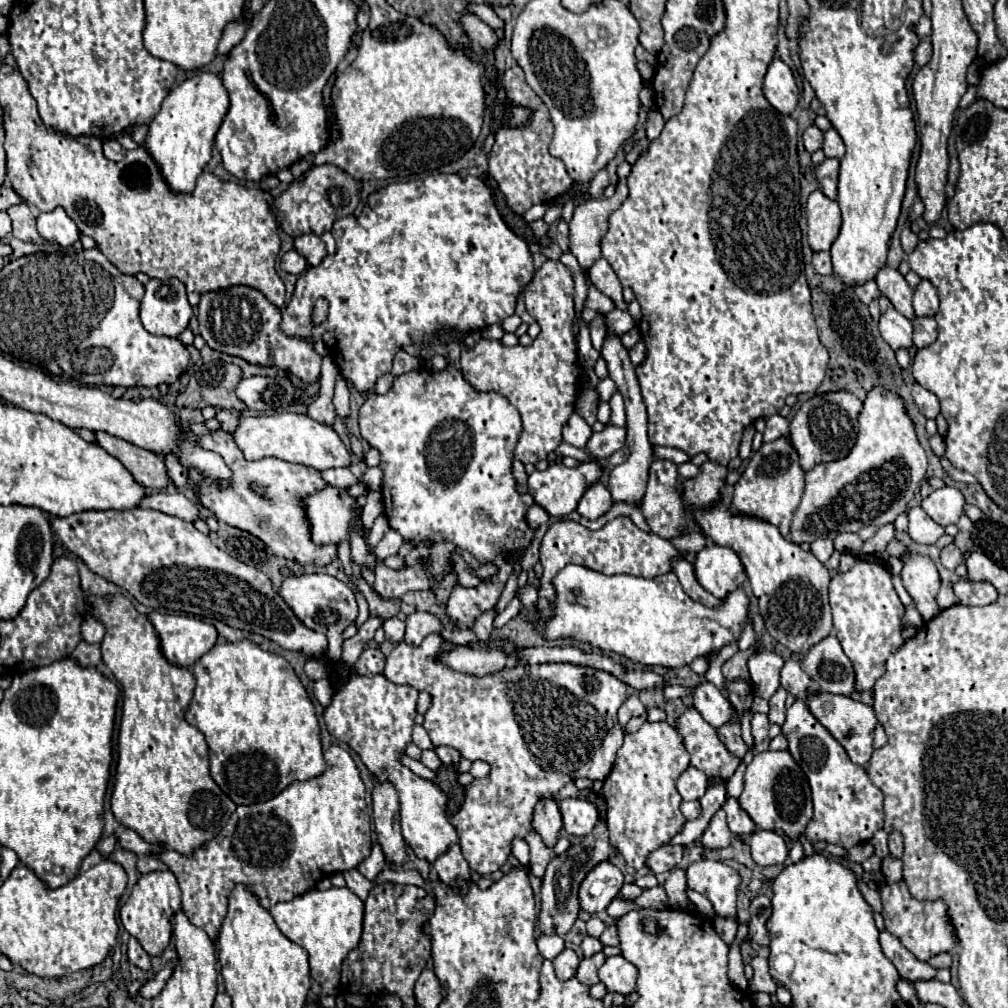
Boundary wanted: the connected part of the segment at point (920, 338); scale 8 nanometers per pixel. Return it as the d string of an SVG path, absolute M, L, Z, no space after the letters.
M914 318L914 346L924 348L936 340L936 320L934 318Z

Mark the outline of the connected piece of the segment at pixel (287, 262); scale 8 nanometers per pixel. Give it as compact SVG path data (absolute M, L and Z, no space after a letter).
M290 250L290 252L286 252L286 254L282 256L280 268L282 268L284 272L288 272L288 274L296 274L296 276L300 276L300 274L306 272L308 262L306 262L306 258L300 256L296 250Z

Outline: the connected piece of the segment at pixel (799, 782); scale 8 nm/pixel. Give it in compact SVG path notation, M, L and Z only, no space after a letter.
M766 750L754 756L744 772L744 792L738 802L758 828L782 832L793 841L788 853L793 863L802 859L804 850L798 836L806 832L806 826L812 820L812 792L806 774L788 750Z

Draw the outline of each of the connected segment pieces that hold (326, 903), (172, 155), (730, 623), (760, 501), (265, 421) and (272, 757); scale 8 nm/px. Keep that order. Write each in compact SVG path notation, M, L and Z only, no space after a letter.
M328 888L328 890L310 890L302 896L296 896L290 902L280 902L270 908L270 914L280 928L280 932L290 938L294 944L302 946L310 958L310 976L322 984L322 996L338 994L340 984L340 966L344 956L362 936L364 922L364 902L350 888Z
M198 70L192 78L184 80L164 98L160 112L150 122L146 148L160 164L168 186L174 192L192 192L198 174L210 162L214 136L230 108L230 96L218 74Z
M568 564L556 574L552 586L556 590L552 618L544 618L538 608L538 586L526 584L516 588L520 614L530 618L542 638L574 638L592 646L592 650L612 652L642 666L688 666L692 660L708 656L728 642L738 640L746 622L748 596L744 588L730 592L724 604L706 608L682 590L672 572L660 578L638 578L630 574L604 576L580 564Z
M782 436L774 442L764 442L762 448L752 454L748 468L740 476L738 484L734 486L734 498L730 508L734 512L762 518L774 524L782 536L788 536L792 514L796 512L804 492L804 474L806 472L800 466L800 456L788 436Z
M278 412L272 416L242 416L240 426L234 432L234 440L238 448L244 452L246 460L260 460L266 456L280 458L292 464L310 466L316 470L326 468L342 468L350 466L350 452L344 448L338 434L328 424L320 424L306 414L294 412Z
M238 640L238 642L216 642L194 666L192 666L192 674L196 678L196 690L192 696L192 702L186 710L186 720L188 724L196 726L204 736L206 736L206 744L210 748L210 774L212 780L220 786L220 790L230 796L230 800L234 804L256 804L256 802L266 802L274 796L278 796L290 782L294 780L308 780L314 776L320 776L326 770L326 762L322 756L322 744L320 744L320 726L318 726L318 718L316 718L316 710L314 704L308 698L308 692L304 690L302 682L298 680L298 676L294 674L292 666L288 664L288 660L284 660L282 656L276 656L272 652L262 650L256 642L252 640Z

